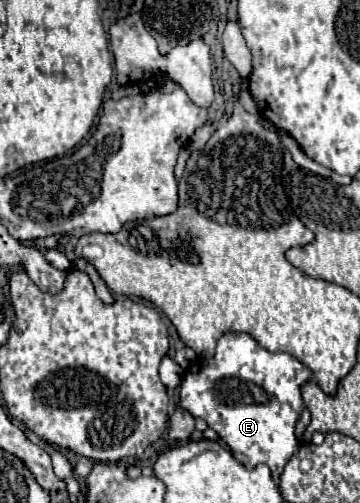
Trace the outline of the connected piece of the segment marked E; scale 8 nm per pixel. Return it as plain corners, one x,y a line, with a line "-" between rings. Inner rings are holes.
225,333
219,343
217,351
209,359
197,359
181,383
181,407
185,407
193,417
201,417
217,435
229,445
233,457
253,469
259,463
269,465
273,479
279,479
285,463
291,455
299,451
299,441
295,437
295,421
303,411
301,399
301,383
313,379
311,369
307,369
301,361
297,361
289,353
271,353
261,347
251,335
247,333

